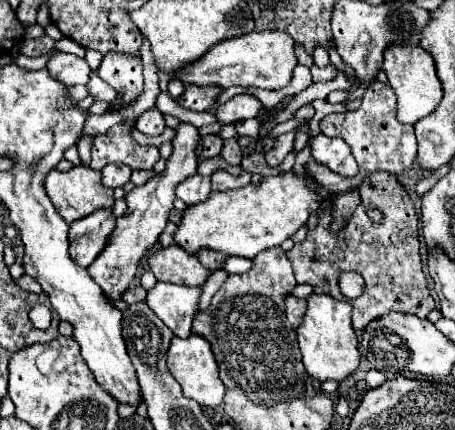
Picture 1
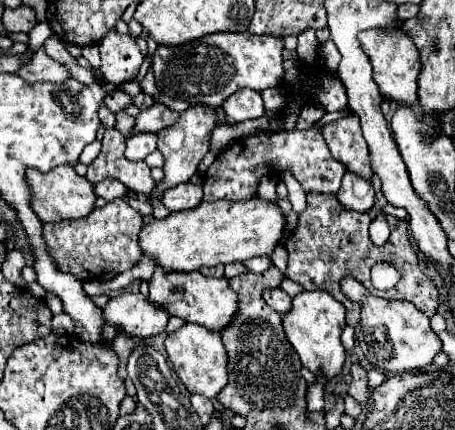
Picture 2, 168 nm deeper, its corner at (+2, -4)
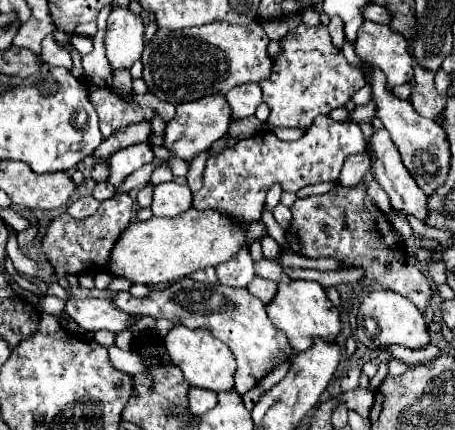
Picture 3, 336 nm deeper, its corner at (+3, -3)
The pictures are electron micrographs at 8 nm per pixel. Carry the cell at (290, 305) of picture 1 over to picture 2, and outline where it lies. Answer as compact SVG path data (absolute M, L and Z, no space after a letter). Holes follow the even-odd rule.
M277 288L277 290L265 290L263 298L279 314L287 314L291 310L291 296L285 294L281 288Z

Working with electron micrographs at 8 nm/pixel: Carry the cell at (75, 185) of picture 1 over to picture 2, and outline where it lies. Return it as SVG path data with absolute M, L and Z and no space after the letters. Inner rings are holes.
M57 166L49 172L29 170L29 184L33 184L33 210L37 210L43 222L61 222L61 220L79 220L85 218L95 208L93 184L87 178L79 176L73 166Z

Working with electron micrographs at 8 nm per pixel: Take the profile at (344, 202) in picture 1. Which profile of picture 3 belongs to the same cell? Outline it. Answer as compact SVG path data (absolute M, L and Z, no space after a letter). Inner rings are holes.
M358 153L346 157L340 173L340 185L344 187L354 187L362 181L366 171L370 169L370 155L368 153Z

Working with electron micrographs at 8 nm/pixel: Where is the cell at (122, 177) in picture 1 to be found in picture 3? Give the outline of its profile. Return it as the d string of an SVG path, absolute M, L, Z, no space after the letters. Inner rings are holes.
M96 183L96 189L94 189L92 195L98 201L106 201L106 199L114 197L114 187L110 183Z

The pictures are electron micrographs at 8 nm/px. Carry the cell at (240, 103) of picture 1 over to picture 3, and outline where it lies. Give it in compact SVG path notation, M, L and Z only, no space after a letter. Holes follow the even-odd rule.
M248 83L248 85L236 85L236 89L230 89L226 93L226 99L232 107L232 117L234 119L244 119L256 113L258 105L262 103L262 93L258 83Z

